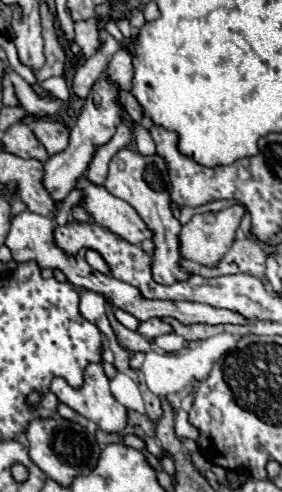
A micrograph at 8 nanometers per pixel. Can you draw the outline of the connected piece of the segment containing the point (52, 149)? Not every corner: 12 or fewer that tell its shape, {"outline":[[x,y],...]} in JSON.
{"outline":[[33,122],[35,136],[49,156],[69,144],[67,128],[57,122]]}

